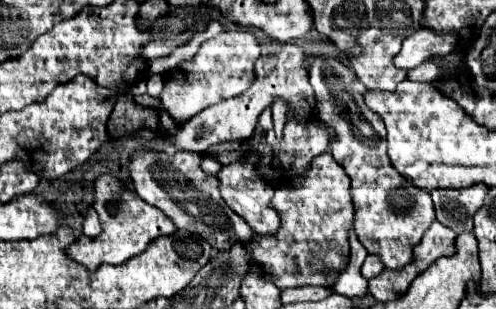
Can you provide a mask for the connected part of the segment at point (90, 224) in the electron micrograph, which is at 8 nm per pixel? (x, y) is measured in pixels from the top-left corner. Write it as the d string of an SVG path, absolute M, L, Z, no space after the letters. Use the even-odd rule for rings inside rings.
M89 209L87 217L85 217L85 221L83 221L83 233L85 233L87 237L91 237L91 239L101 233L101 223L99 223L99 217L95 215L93 209Z

